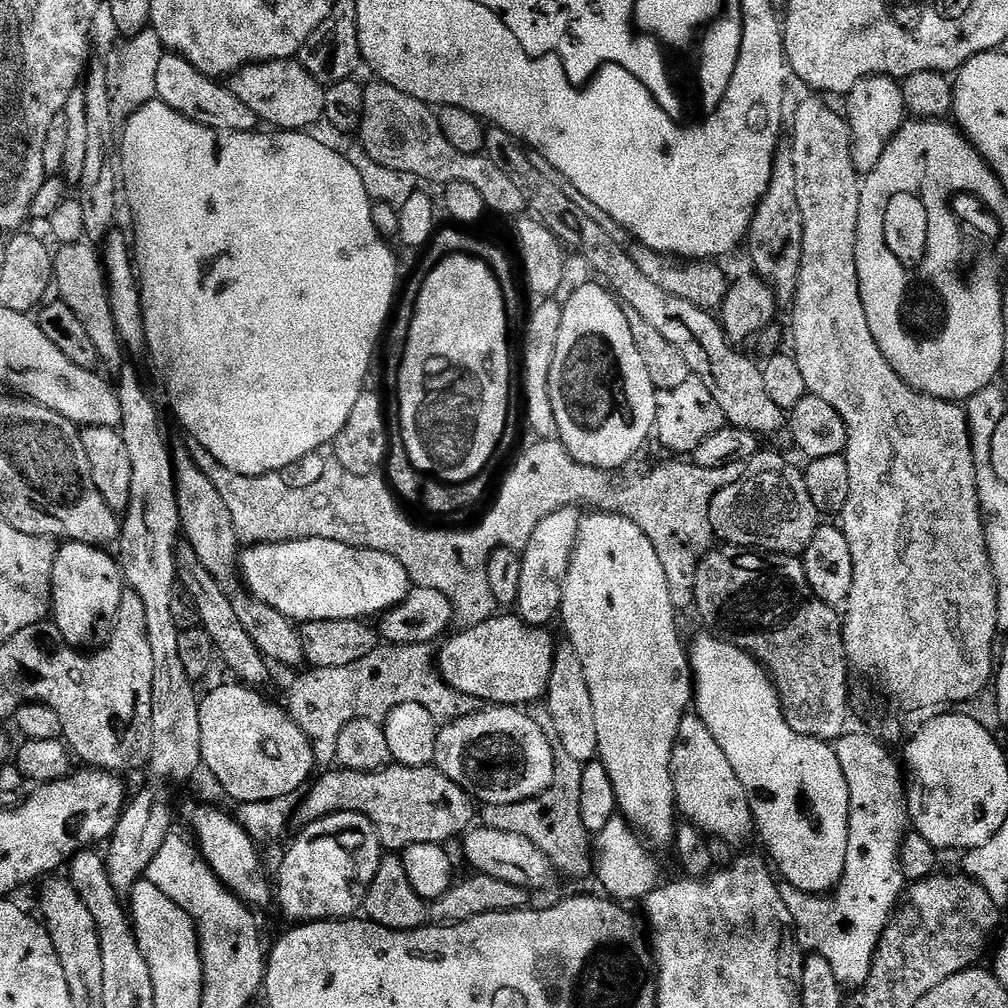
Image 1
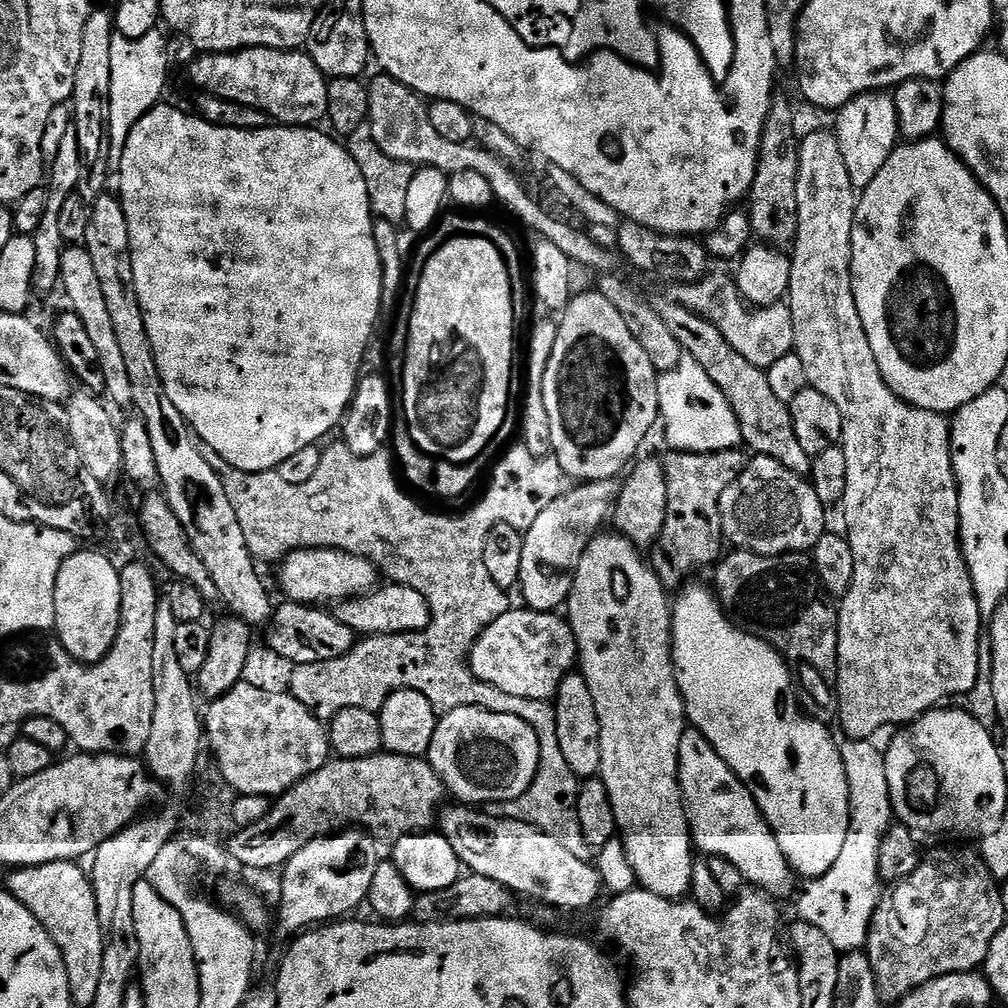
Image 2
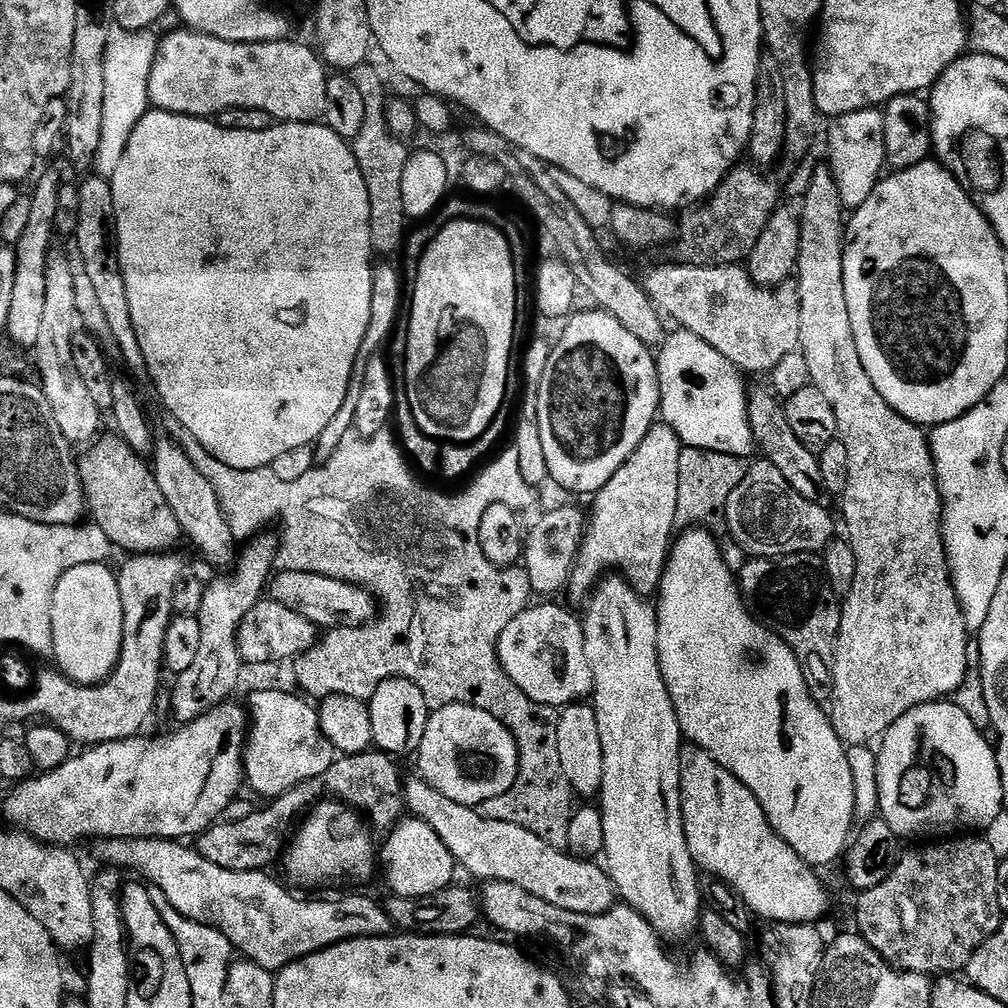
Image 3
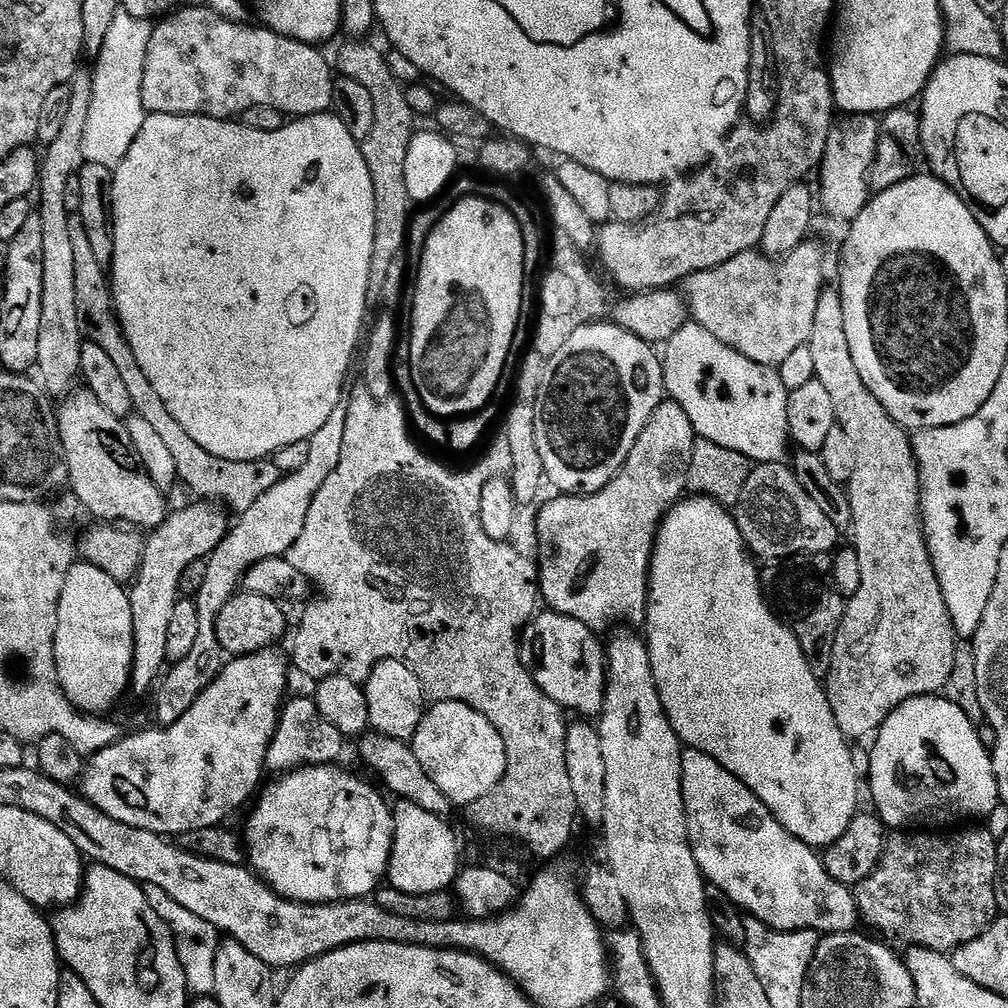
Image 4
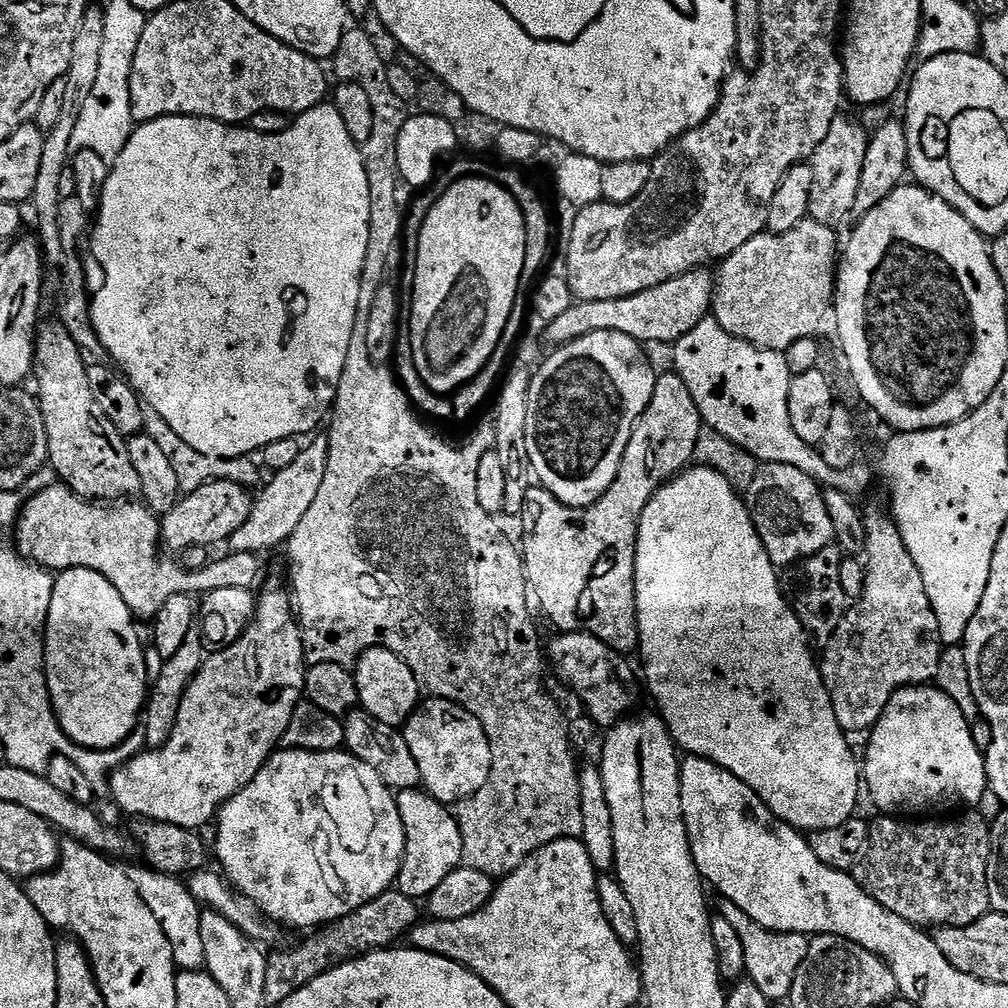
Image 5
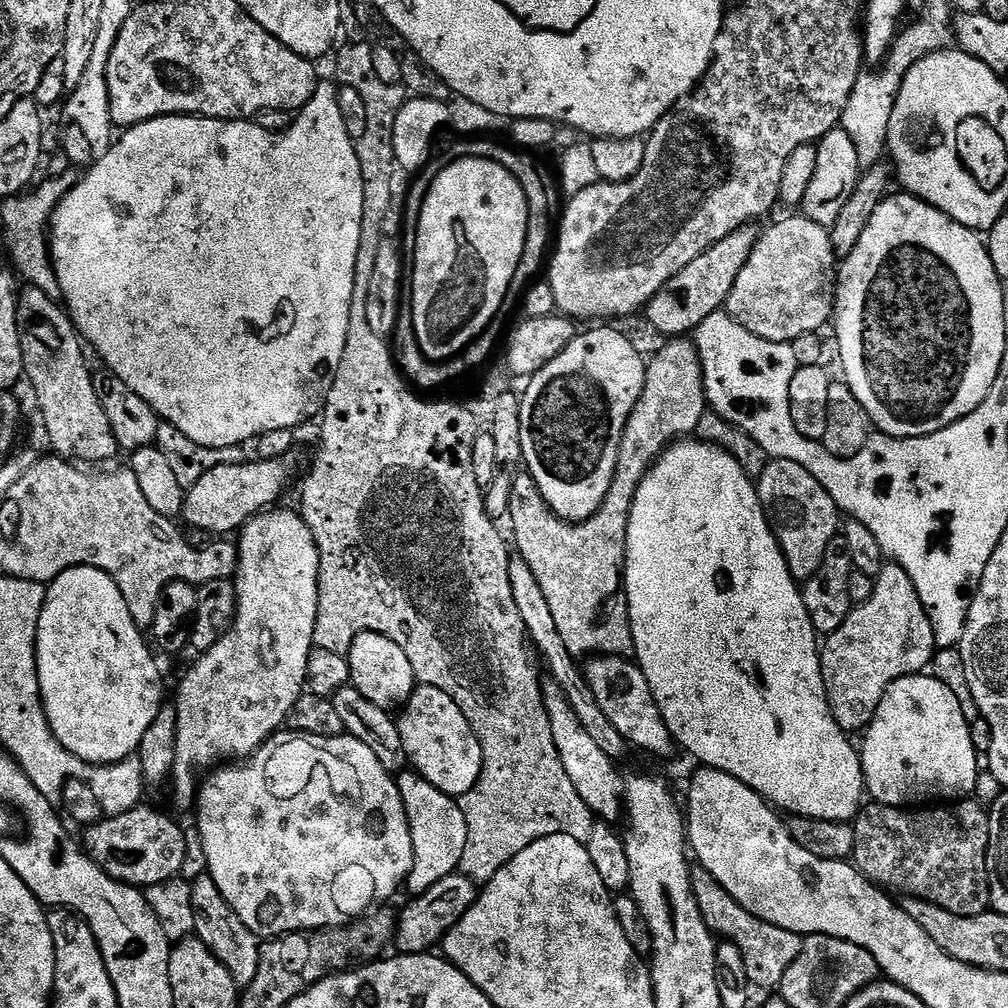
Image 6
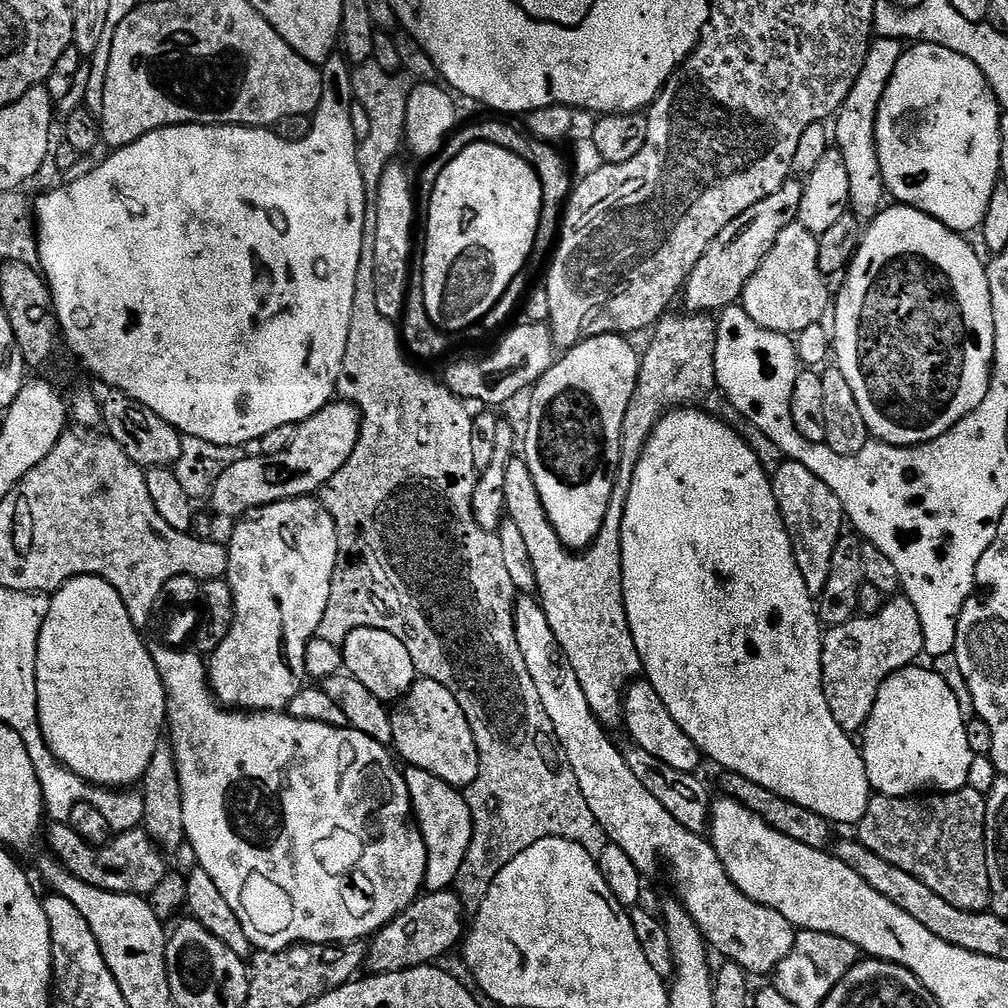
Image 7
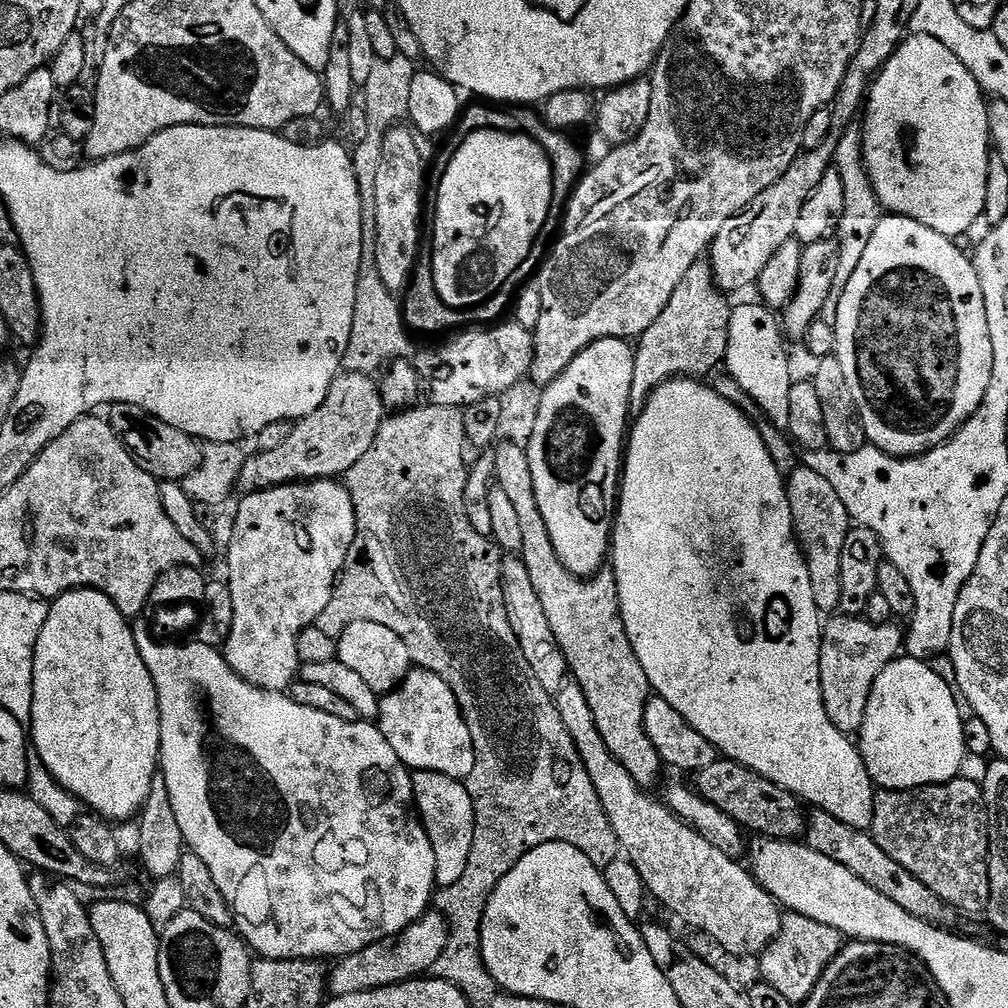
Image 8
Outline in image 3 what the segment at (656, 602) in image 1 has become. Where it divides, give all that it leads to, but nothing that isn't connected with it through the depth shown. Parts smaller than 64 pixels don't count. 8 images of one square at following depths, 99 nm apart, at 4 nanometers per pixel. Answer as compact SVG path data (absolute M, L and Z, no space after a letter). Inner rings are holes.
M620 574L605 575L587 597L587 604L582 623L586 658L590 658L594 674L590 700L596 709L598 734L602 734L604 784L600 788L598 807L604 815L606 871L612 877L619 899L642 913L662 940L671 942L697 931L702 897L700 876L688 849L680 809L682 733L658 662L656 610Z

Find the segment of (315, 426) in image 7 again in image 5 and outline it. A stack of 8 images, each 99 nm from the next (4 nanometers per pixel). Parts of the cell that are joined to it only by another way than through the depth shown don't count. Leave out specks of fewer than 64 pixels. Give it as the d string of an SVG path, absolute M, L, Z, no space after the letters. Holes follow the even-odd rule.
M212 480L209 484L203 484L198 490L181 495L180 501L160 520L160 538L165 549L172 554L182 554L190 546L202 544L223 545L250 518L250 510L254 503L247 487L243 484L235 484L229 480Z

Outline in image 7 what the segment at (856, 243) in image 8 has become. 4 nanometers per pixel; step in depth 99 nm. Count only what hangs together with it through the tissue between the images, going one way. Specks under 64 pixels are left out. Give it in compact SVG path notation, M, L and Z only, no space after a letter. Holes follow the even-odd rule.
M877 39L868 49L868 57L862 66L862 74L858 74L846 102L840 107L834 120L836 125L834 144L844 155L846 172L850 174L850 194L852 195L850 204L855 215L864 222L875 220L882 211L882 205L885 203L883 200L886 200L886 189L876 149L876 115L880 109L886 86L904 51L906 48L901 41Z

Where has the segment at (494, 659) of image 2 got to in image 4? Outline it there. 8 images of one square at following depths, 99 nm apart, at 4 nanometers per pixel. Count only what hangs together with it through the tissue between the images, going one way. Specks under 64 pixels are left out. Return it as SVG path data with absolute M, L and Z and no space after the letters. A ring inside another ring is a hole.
M540 610L525 624L524 631L520 633L520 659L529 670L534 669L540 689L554 702L558 702L561 708L569 713L581 712L584 715L581 717L584 718L596 718L604 709L604 688L608 685L606 648L602 640L600 644L600 640L601 637L582 622L551 610Z

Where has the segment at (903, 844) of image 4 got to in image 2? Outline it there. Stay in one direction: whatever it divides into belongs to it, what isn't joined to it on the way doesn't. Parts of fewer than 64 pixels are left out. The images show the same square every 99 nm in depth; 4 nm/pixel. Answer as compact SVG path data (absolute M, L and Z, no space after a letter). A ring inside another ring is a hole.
M936 848L932 853L925 855L916 869L908 875L906 878L895 881L891 885L892 888L881 895L880 901L876 903L876 909L872 915L872 921L868 927L868 939L866 943L866 955L870 966L872 967L872 973L876 979L876 988L880 992L880 999L885 1002L898 1002L901 997L908 992L913 992L918 986L930 982L934 978L939 976L945 976L946 974L958 974L959 972L975 972L984 963L984 958L988 953L988 946L990 942L998 934L998 930L1006 922L1006 909L1000 905L998 899L997 889L994 887L994 877L991 872L988 871L988 865L984 863L983 859L979 855L976 856L972 852L955 852L952 848Z

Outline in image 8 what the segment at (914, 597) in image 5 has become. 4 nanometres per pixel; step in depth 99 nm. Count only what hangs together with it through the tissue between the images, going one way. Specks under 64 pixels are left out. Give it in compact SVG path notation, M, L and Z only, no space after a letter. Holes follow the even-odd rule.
M836 614L823 625L820 638L820 681L822 698L830 722L839 732L859 733L866 718L866 702L870 702L870 690L874 690L874 678L892 660L901 655L906 636L899 623L872 624L866 618Z

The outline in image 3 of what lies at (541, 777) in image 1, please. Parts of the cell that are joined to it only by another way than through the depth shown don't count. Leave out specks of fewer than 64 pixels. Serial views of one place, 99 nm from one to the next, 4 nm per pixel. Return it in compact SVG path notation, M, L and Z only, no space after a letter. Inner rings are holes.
M448 704L429 715L426 734L418 749L419 775L446 798L476 808L490 798L498 798L514 786L520 773L520 751L514 734L494 714L472 704Z

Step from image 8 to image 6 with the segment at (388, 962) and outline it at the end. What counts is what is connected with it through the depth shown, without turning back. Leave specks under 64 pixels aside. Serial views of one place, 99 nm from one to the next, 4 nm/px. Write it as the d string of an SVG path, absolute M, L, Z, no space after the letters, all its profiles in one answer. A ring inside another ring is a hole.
M453 874L442 878L438 886L430 886L426 894L409 899L409 904L405 906L404 913L399 913L396 921L395 947L401 953L413 956L419 952L431 953L432 948L443 941L444 935L474 906L478 895L478 885L476 881L459 874Z

